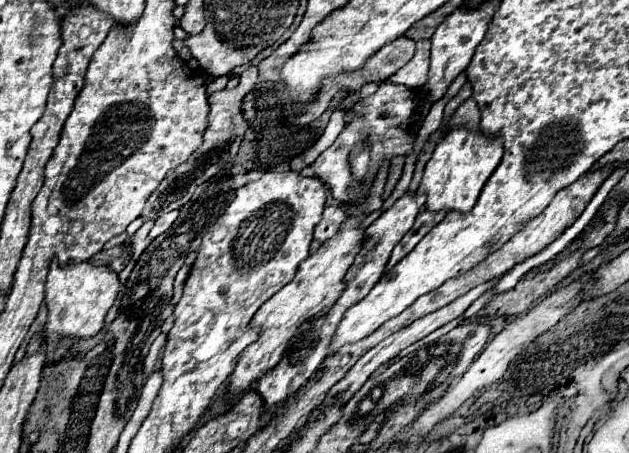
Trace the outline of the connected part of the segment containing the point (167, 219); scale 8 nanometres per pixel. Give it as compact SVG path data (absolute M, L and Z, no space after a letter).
M177 210L159 216L159 220L155 220L155 224L153 224L151 232L149 232L149 240L155 240L159 234L163 234L163 232L165 232L173 222L175 222L175 218L177 218Z

